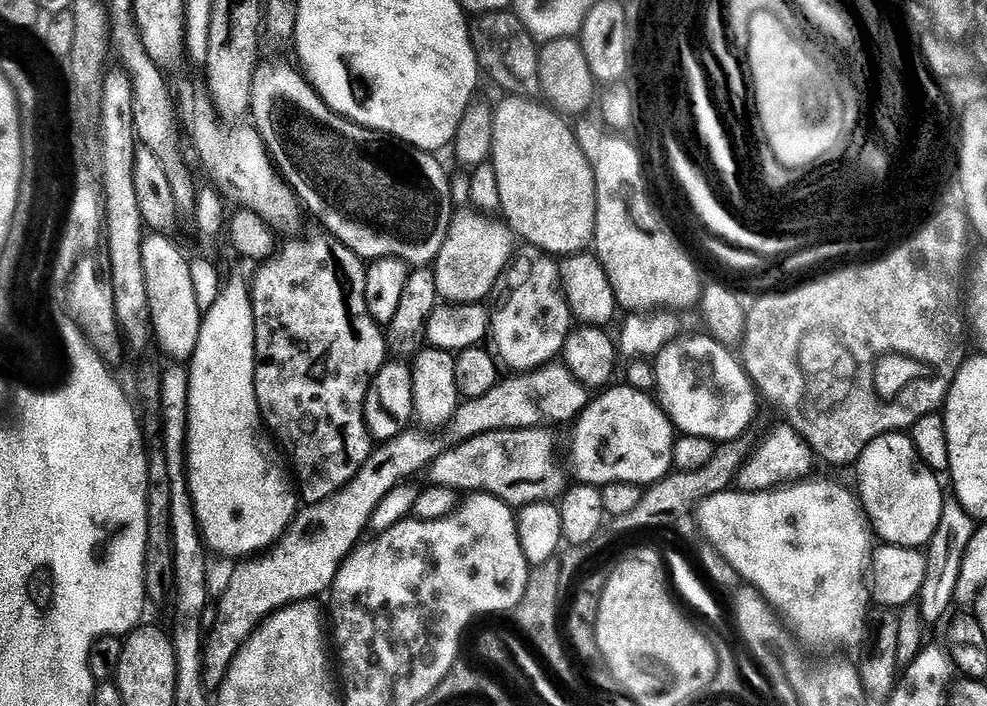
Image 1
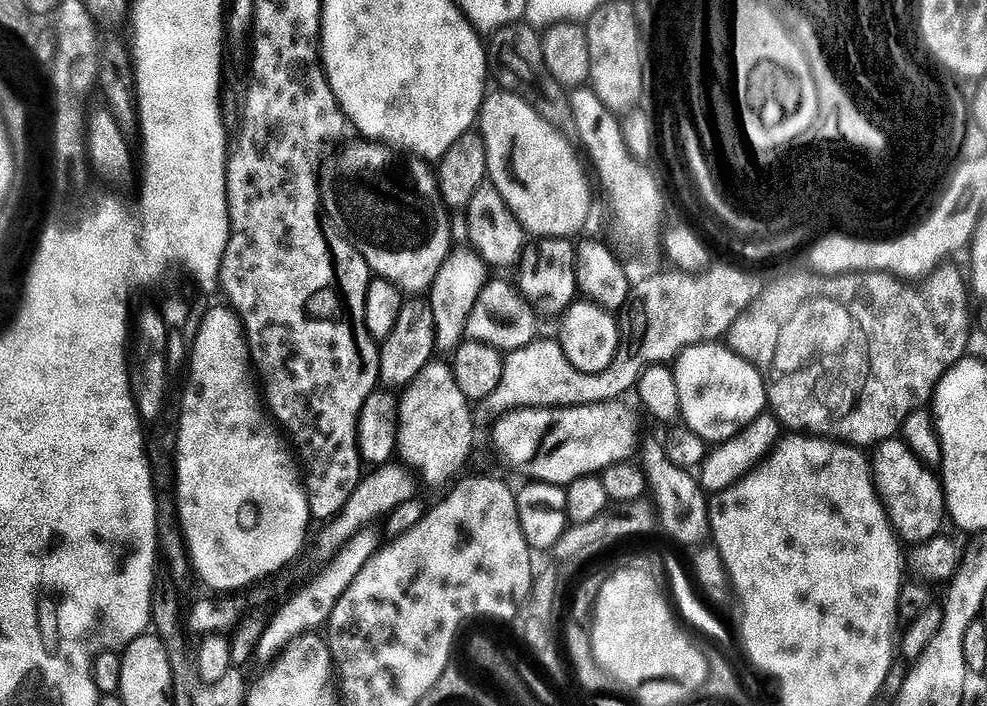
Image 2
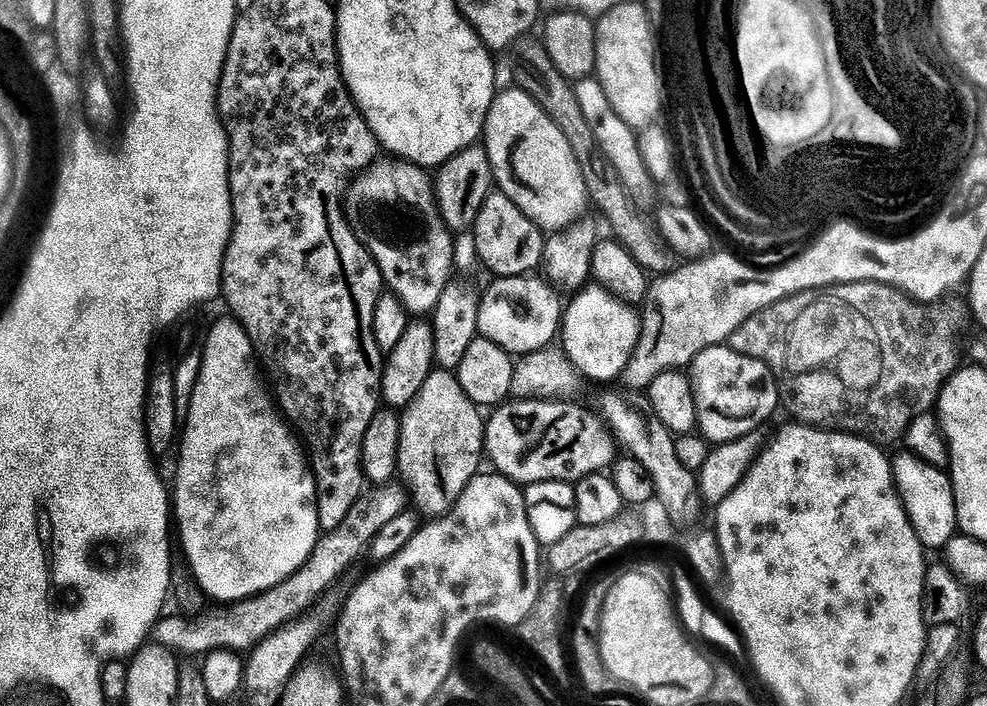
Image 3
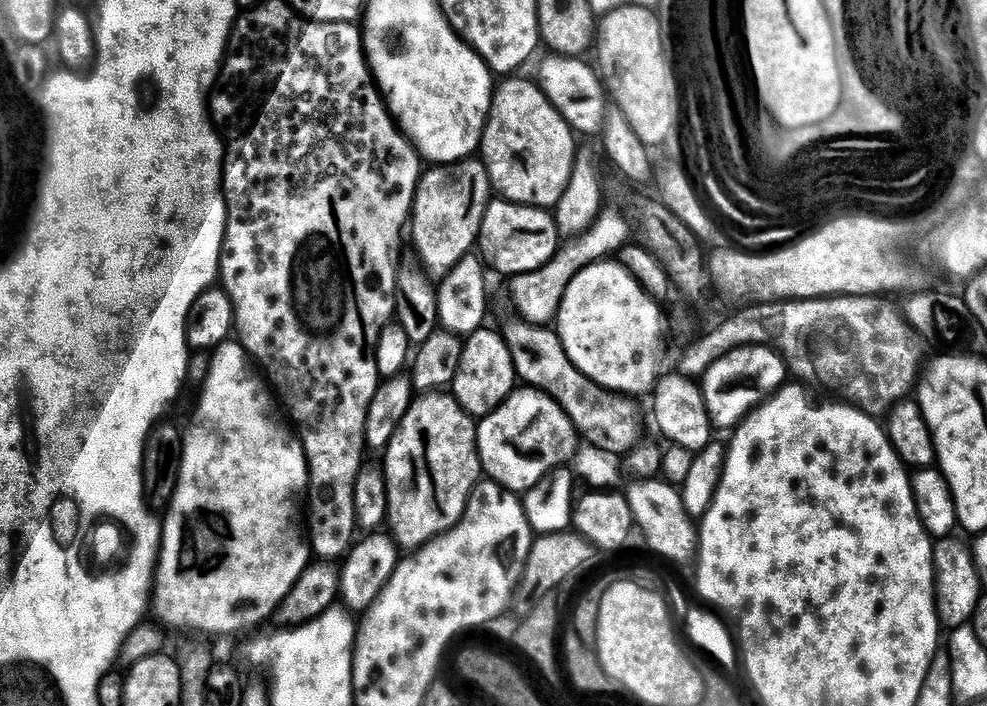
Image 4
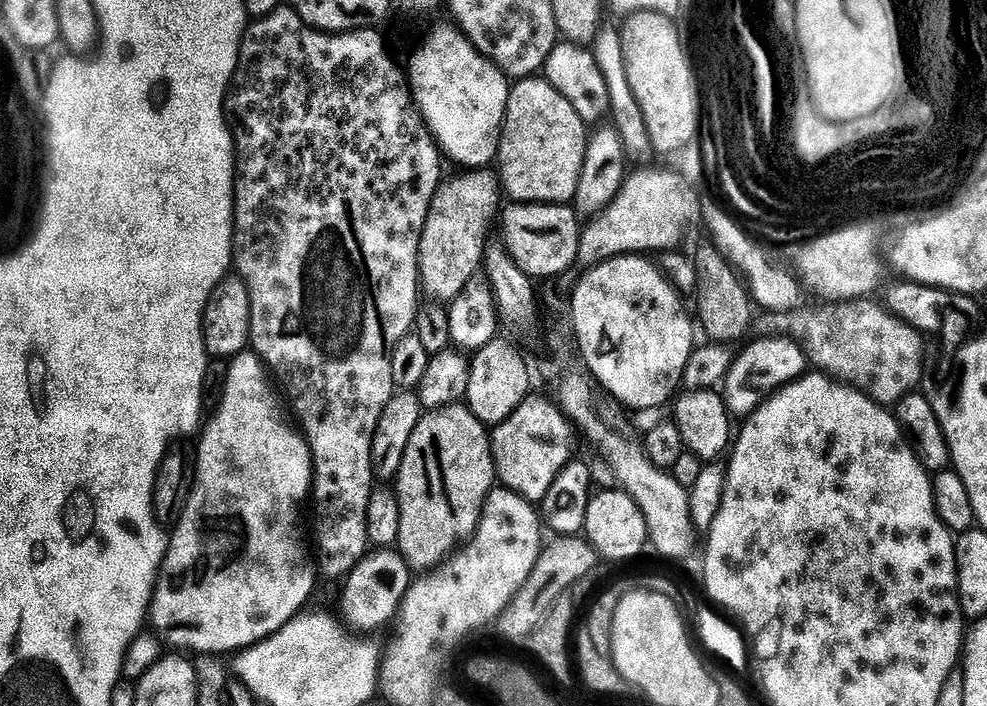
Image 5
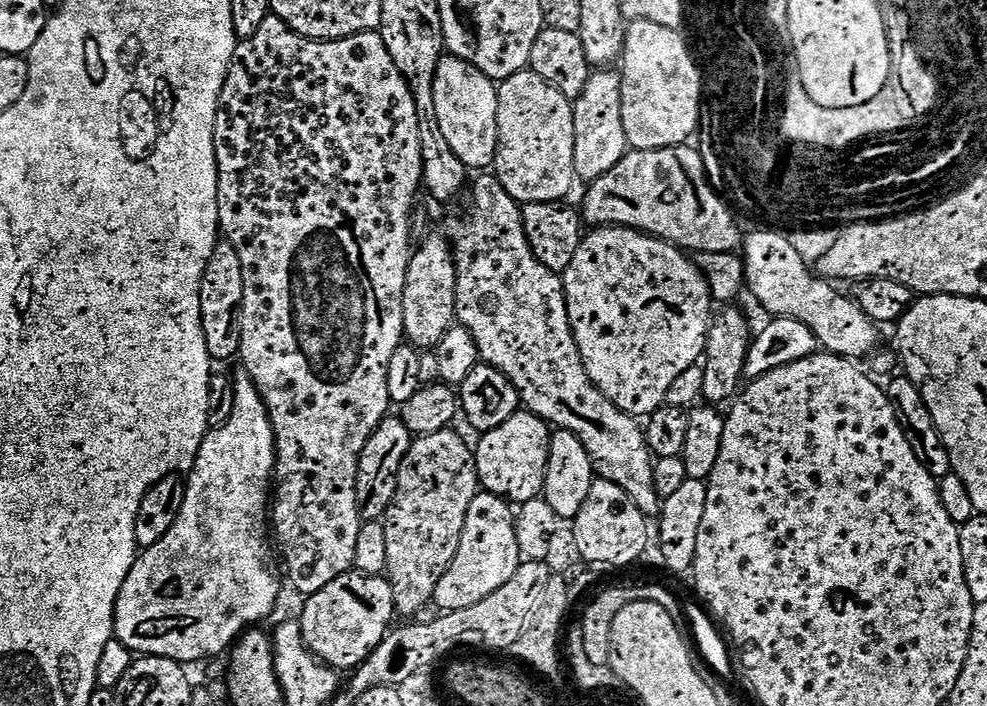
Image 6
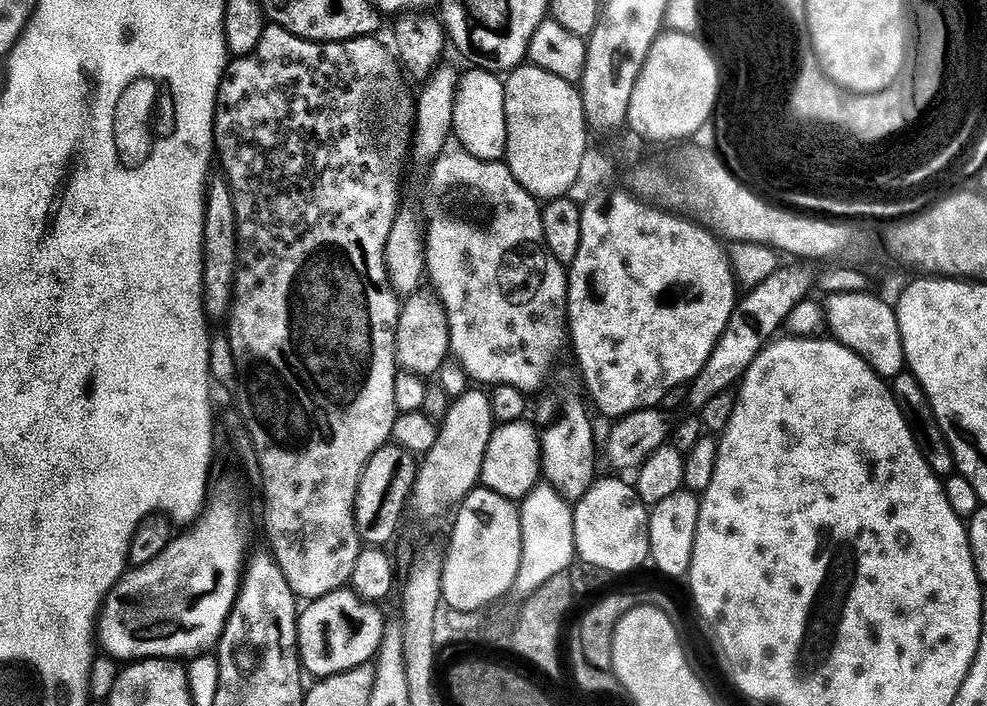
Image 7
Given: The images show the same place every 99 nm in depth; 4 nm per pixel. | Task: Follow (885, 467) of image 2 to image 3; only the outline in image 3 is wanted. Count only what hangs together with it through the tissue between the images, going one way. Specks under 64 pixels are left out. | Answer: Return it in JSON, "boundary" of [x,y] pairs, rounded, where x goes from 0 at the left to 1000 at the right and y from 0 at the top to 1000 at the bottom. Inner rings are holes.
{"boundary":[[[919,637],[913,640],[913,646],[903,647],[904,676],[908,684],[908,697],[916,712],[918,728],[937,778],[959,778],[960,769],[971,758],[969,707],[965,693],[964,673],[957,664],[947,663],[938,653],[931,652]]]}

